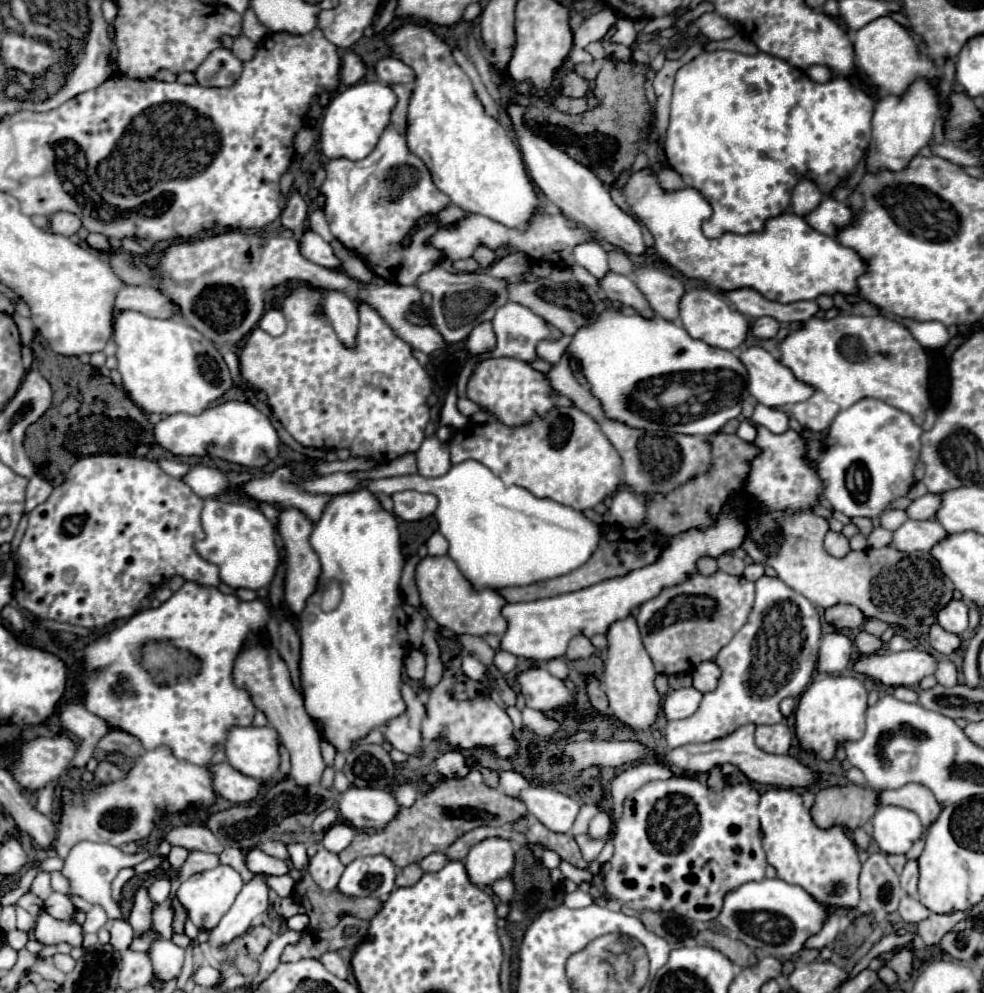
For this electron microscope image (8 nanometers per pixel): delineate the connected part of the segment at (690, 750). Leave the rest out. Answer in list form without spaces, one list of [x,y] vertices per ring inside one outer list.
[[[754,725],[740,727],[734,735],[728,735],[726,739],[668,749],[662,753],[662,761],[678,771],[692,771],[692,773],[708,773],[714,767],[730,763],[736,769],[740,769],[750,781],[778,785],[778,787],[808,787],[816,781],[816,775],[812,773],[812,769],[804,767],[798,759],[794,759],[790,755],[772,755],[772,753],[758,749],[754,743]]]

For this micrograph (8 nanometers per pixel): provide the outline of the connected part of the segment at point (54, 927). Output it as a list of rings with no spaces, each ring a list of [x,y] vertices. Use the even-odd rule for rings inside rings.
[[[46,913],[36,917],[36,929],[34,935],[44,945],[56,945],[56,943],[70,943],[72,947],[78,947],[82,943],[82,927],[76,921],[58,921]]]

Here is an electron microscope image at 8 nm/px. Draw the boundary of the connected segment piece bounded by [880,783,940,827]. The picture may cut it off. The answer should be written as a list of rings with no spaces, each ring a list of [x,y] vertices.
[[[908,783],[900,789],[880,791],[880,805],[906,807],[922,819],[924,827],[934,823],[934,819],[940,815],[940,803],[932,795],[932,791],[922,787],[920,783]]]

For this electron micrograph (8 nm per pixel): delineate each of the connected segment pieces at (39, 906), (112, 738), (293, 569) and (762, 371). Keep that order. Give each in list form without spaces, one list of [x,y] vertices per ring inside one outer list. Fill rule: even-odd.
[[[26,893],[20,901],[18,901],[18,905],[22,907],[22,909],[26,909],[30,915],[38,915],[42,909],[44,909],[44,901],[38,897],[38,895],[34,895],[34,893]]]
[[[114,729],[112,733],[108,733],[106,737],[102,737],[96,747],[104,749],[104,751],[118,751],[130,759],[138,759],[144,753],[144,747],[140,743],[140,739],[136,739],[134,735],[128,735],[124,731]]]
[[[280,507],[276,531],[280,533],[280,537],[284,541],[284,549],[286,549],[286,603],[292,609],[292,613],[296,613],[296,615],[306,605],[306,599],[314,593],[316,583],[318,583],[318,575],[320,575],[318,555],[314,555],[314,549],[308,543],[312,527],[314,527],[314,523],[300,509]]]
[[[748,347],[748,349],[740,351],[738,359],[748,369],[748,391],[750,391],[750,395],[762,405],[784,409],[788,405],[808,401],[810,395],[814,393],[812,387],[806,387],[806,383],[798,383],[798,379],[794,379],[794,373],[788,367],[780,365],[772,353],[764,351],[760,347]]]

